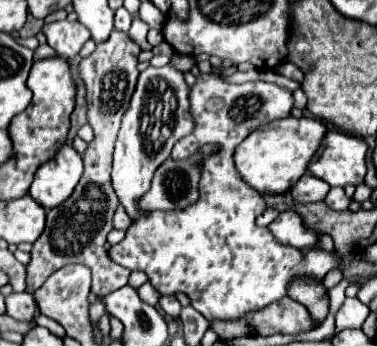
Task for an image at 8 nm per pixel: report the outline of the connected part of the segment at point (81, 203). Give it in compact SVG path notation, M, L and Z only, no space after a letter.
M114 30L108 42L96 46L94 54L82 58L78 64L80 80L86 88L86 102L88 102L86 120L94 128L94 140L88 144L84 152L84 174L78 186L64 204L48 212L46 228L40 234L40 238L34 242L32 260L26 266L26 284L28 284L26 292L30 294L34 294L40 288L40 284L44 284L56 270L68 264L84 264L92 270L92 292L96 296L106 296L128 282L130 270L122 268L110 258L106 250L106 236L112 230L112 216L120 204L110 178L112 152L122 116L128 110L138 80L138 68L136 68L138 54L140 48L128 38L128 34Z

